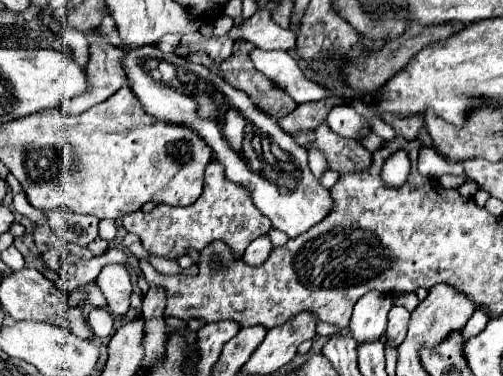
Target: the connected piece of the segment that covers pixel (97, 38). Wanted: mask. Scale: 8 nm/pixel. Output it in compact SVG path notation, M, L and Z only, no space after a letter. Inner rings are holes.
M98 30L86 32L86 40L90 42L90 60L86 66L90 78L90 90L74 98L70 104L66 104L68 114L86 112L94 104L100 104L106 98L110 98L116 90L120 90L126 84L126 76L120 68L122 50L110 46L106 36Z

